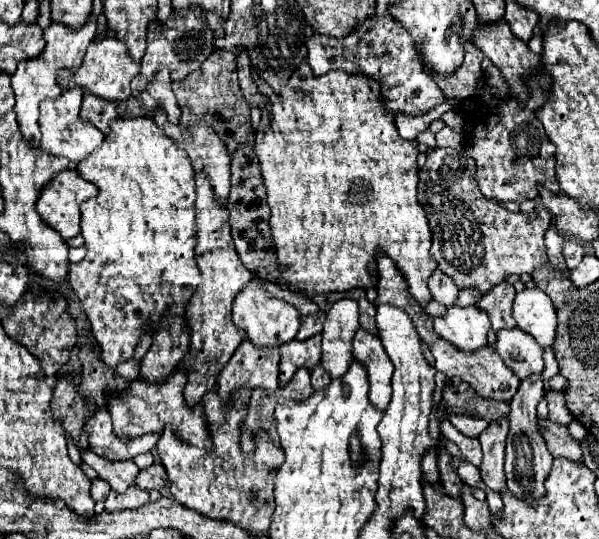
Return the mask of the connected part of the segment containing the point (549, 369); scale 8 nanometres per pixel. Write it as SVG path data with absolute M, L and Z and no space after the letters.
M547 348L544 350L543 360L545 365L544 371L542 373L544 390L548 390L550 388L549 380L559 373L559 366L555 360L552 348Z

